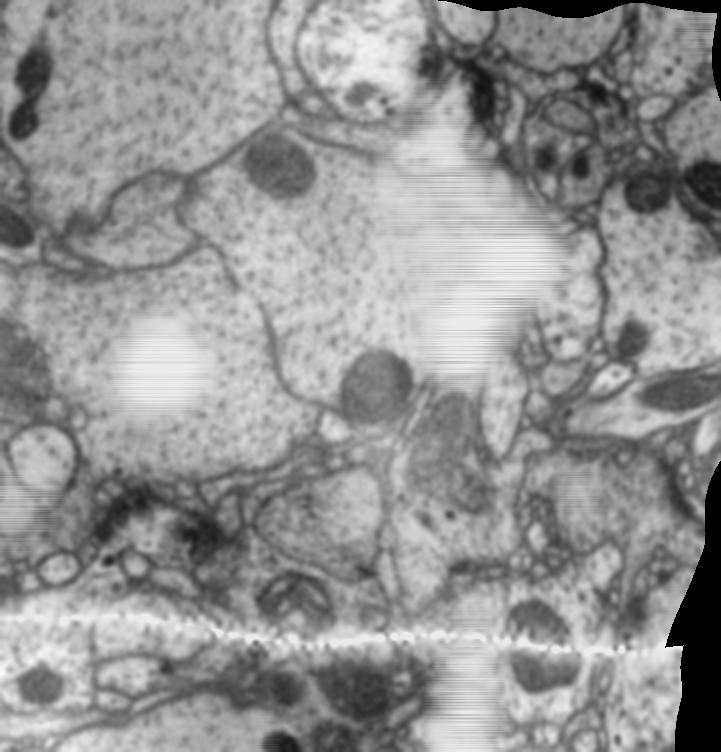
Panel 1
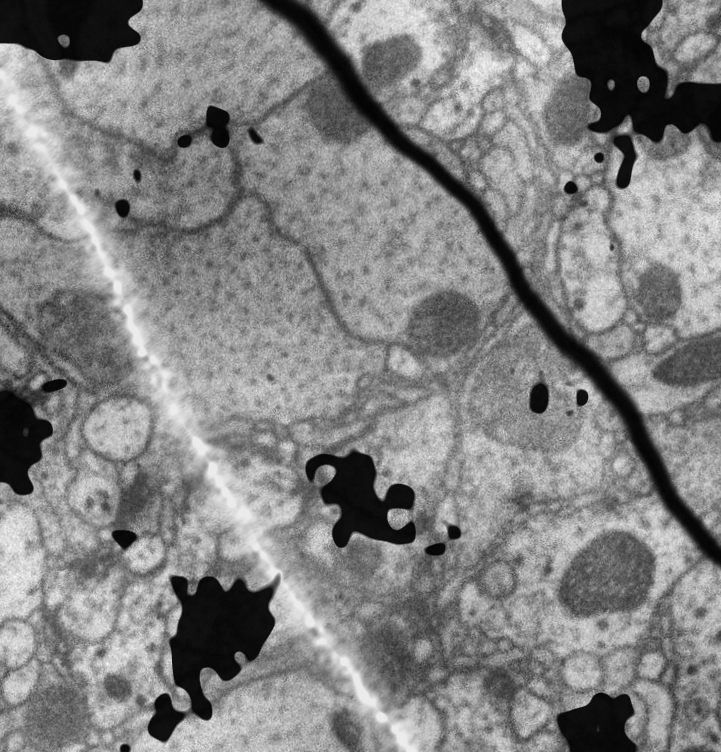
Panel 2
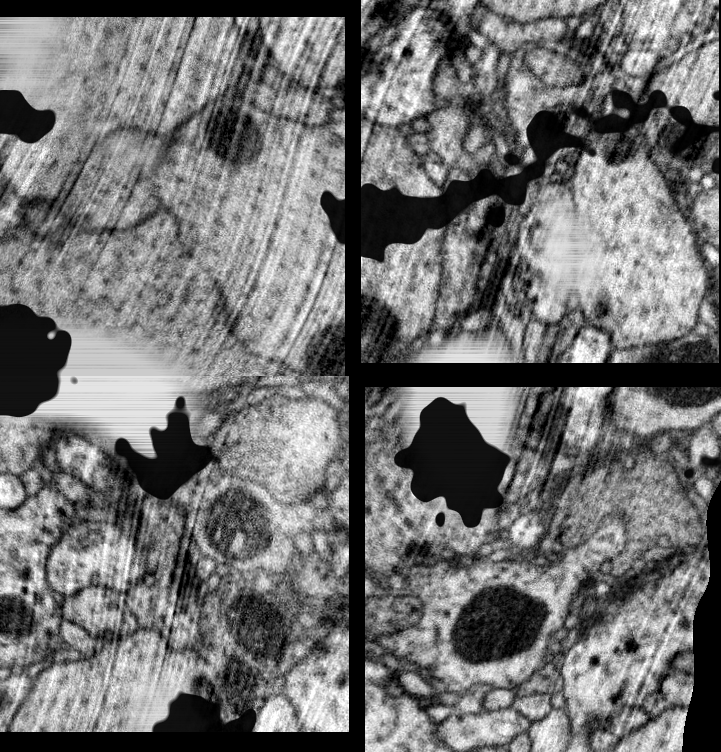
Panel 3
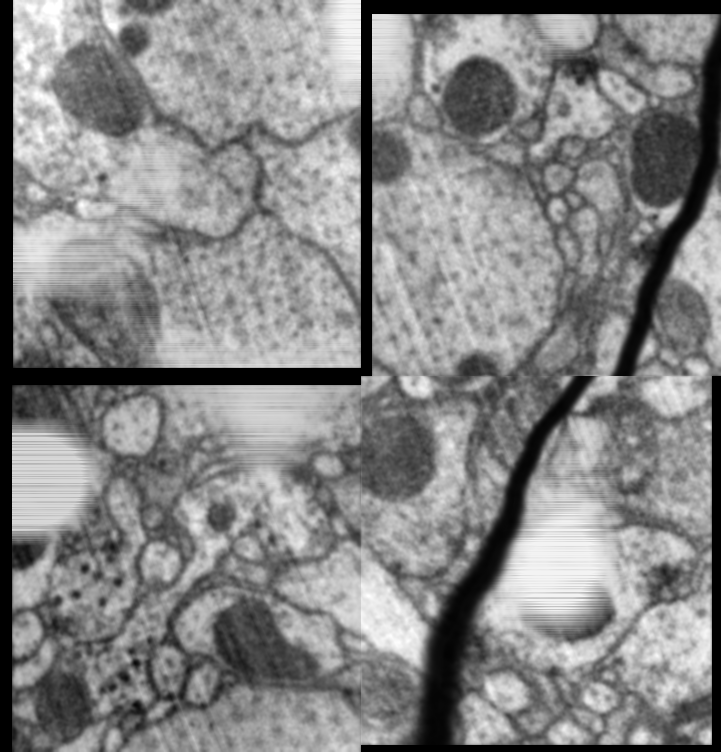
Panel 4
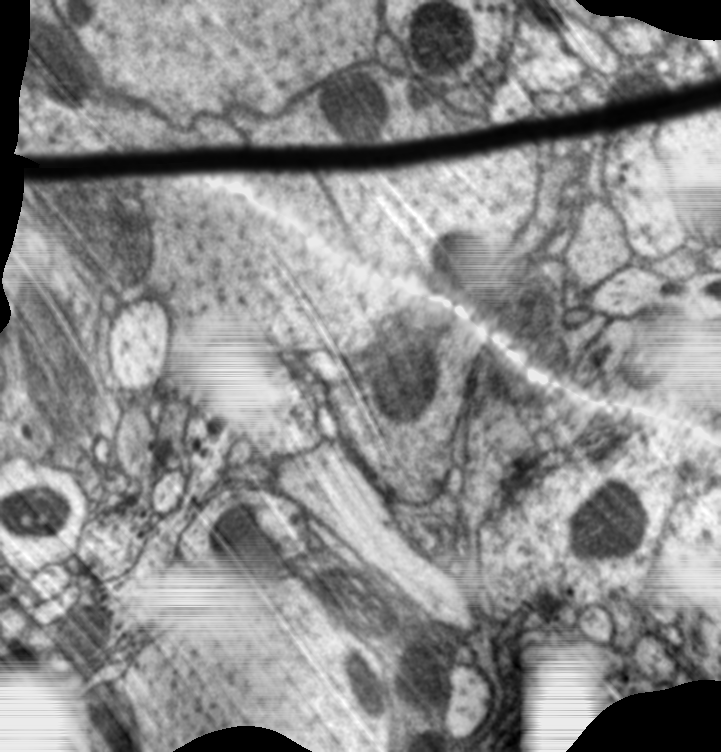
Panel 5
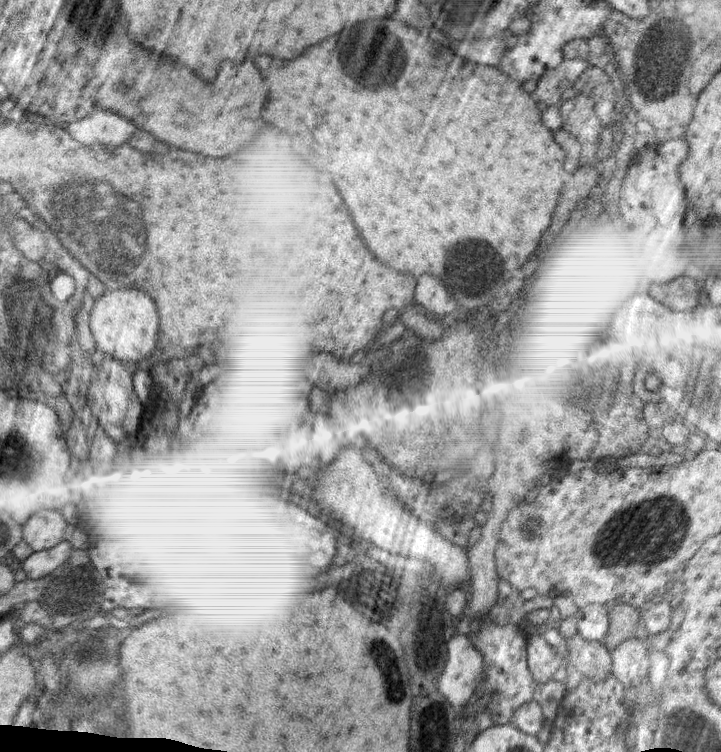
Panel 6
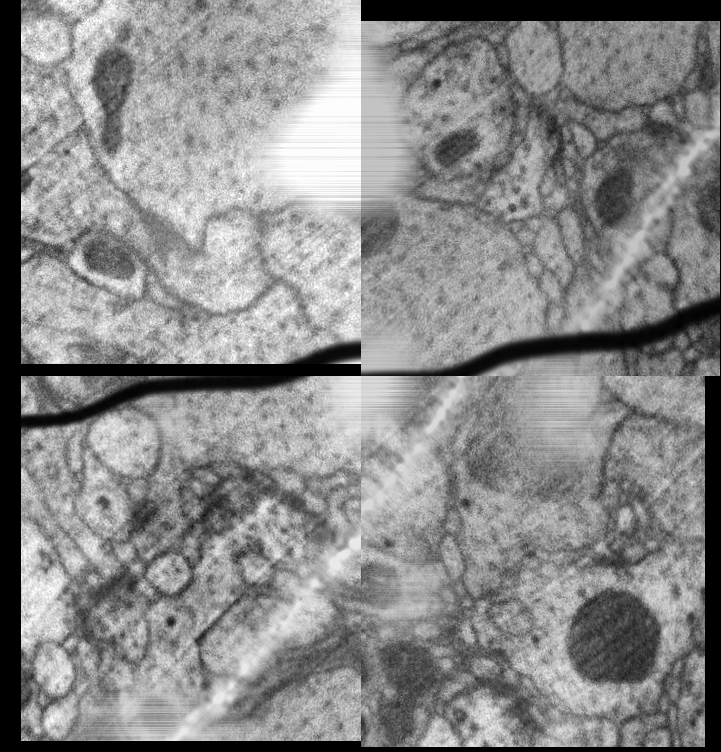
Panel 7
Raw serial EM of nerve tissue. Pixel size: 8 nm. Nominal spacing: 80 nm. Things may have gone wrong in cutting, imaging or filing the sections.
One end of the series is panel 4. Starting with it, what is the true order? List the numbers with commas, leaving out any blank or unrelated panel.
4, 5, 6, 2, 7, 1, 3

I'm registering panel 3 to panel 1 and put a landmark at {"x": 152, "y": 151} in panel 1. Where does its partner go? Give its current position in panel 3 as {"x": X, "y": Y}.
{"x": 122, "y": 105}

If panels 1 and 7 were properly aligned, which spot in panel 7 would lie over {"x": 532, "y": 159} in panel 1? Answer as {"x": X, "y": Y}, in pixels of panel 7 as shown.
{"x": 598, "y": 202}

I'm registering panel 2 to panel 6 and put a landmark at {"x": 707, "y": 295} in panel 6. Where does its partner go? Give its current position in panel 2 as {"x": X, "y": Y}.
{"x": 649, "y": 341}

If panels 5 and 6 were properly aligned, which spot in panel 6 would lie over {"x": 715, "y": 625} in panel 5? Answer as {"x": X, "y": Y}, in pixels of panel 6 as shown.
{"x": 700, "y": 633}

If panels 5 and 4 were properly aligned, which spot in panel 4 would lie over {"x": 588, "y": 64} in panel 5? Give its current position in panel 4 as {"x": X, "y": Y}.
{"x": 615, "y": 108}

